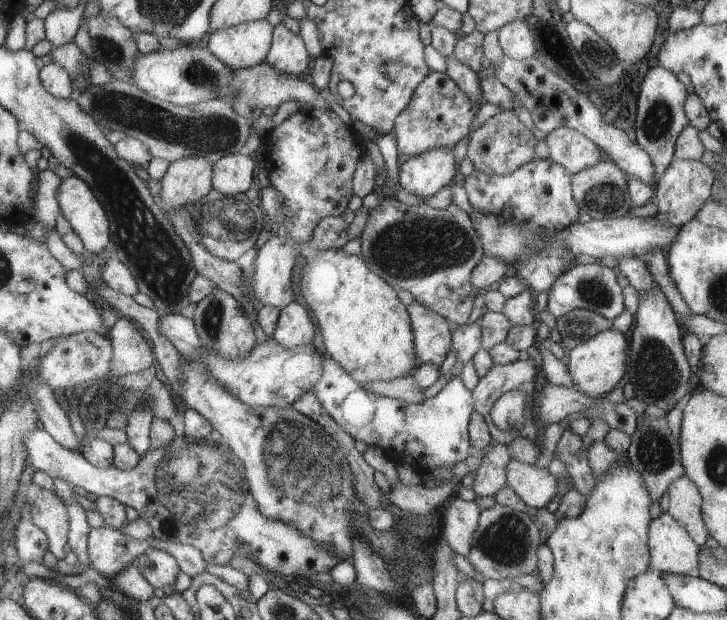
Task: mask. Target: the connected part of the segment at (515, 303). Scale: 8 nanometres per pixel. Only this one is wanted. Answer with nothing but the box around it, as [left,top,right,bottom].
[502,289,541,327]

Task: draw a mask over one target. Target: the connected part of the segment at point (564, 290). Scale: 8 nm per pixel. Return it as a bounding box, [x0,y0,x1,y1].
[548,263,626,320]

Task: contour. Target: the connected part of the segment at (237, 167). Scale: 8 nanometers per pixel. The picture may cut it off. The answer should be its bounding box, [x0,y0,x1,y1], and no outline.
[213,153,258,202]

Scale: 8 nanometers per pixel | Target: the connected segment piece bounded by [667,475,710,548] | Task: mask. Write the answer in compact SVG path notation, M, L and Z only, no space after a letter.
M683 475L670 484L667 492L668 513L686 528L698 547L705 547L710 534L702 520L702 498L696 484L687 475Z

